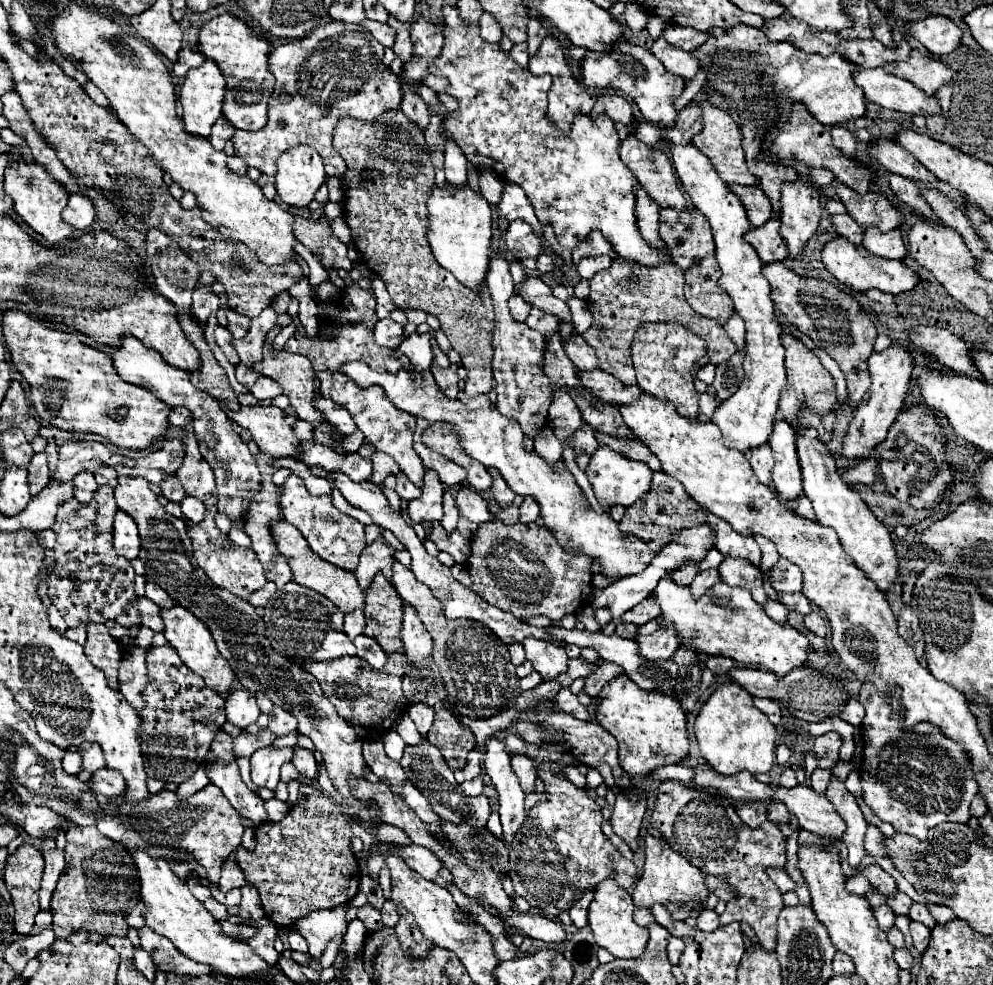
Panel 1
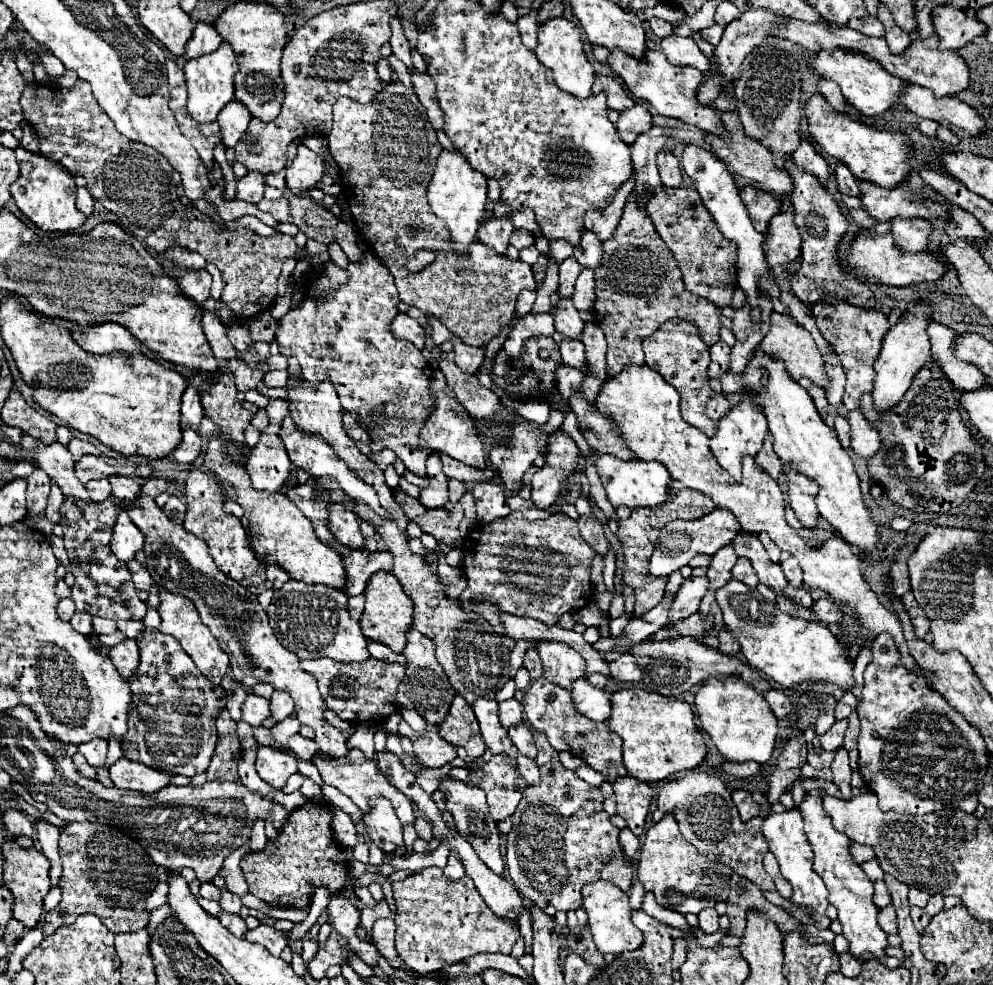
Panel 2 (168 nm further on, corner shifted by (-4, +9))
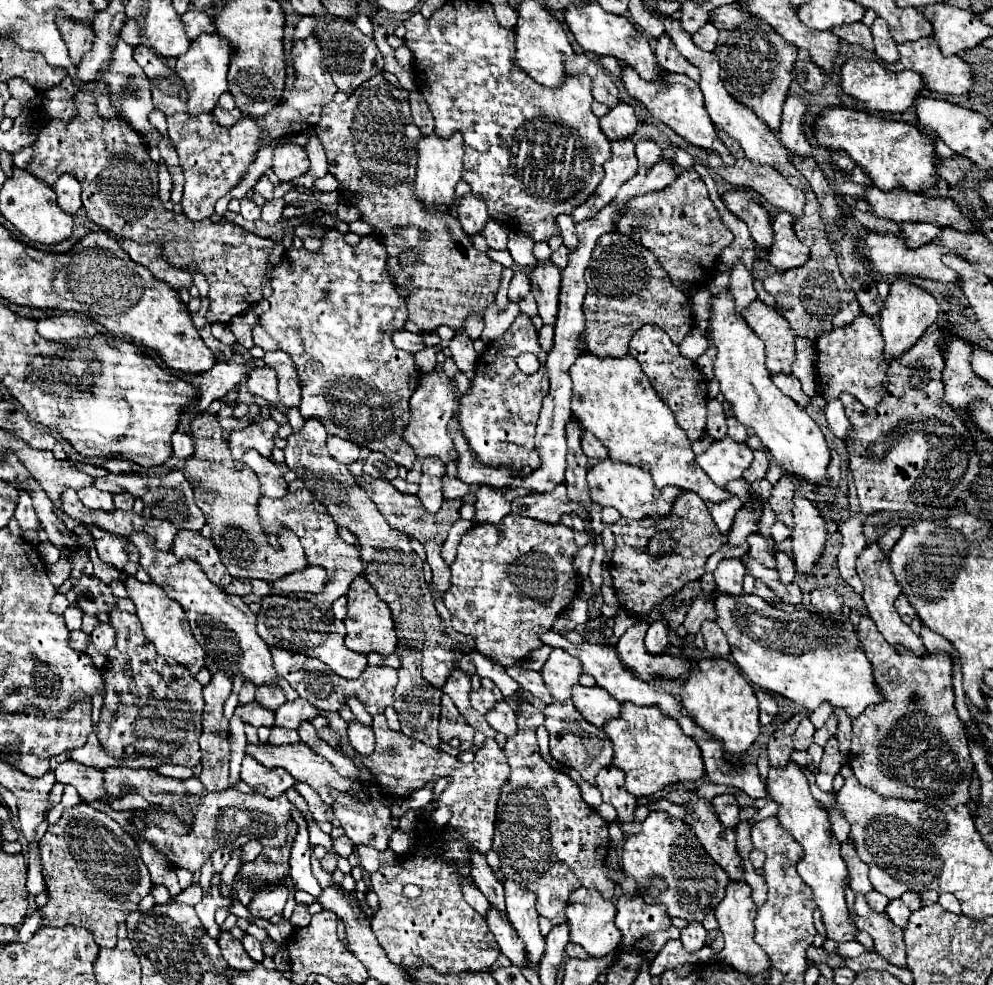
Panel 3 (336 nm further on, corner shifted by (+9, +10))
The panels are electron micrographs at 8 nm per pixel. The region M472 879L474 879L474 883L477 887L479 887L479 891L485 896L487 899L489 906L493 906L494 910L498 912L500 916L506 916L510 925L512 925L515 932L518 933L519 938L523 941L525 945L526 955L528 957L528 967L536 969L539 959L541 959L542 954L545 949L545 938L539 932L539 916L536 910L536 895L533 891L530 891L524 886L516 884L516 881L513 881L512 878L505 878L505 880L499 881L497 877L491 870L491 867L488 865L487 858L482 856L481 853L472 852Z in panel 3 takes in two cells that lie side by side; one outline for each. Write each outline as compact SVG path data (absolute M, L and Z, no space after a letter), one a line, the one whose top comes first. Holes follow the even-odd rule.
M472 852L472 858L472 879L475 885L479 887L489 906L493 906L500 916L506 916L503 882L497 880L485 856Z
M512 878L503 881L506 918L525 945L528 967L536 969L545 949L545 938L539 932L536 895Z

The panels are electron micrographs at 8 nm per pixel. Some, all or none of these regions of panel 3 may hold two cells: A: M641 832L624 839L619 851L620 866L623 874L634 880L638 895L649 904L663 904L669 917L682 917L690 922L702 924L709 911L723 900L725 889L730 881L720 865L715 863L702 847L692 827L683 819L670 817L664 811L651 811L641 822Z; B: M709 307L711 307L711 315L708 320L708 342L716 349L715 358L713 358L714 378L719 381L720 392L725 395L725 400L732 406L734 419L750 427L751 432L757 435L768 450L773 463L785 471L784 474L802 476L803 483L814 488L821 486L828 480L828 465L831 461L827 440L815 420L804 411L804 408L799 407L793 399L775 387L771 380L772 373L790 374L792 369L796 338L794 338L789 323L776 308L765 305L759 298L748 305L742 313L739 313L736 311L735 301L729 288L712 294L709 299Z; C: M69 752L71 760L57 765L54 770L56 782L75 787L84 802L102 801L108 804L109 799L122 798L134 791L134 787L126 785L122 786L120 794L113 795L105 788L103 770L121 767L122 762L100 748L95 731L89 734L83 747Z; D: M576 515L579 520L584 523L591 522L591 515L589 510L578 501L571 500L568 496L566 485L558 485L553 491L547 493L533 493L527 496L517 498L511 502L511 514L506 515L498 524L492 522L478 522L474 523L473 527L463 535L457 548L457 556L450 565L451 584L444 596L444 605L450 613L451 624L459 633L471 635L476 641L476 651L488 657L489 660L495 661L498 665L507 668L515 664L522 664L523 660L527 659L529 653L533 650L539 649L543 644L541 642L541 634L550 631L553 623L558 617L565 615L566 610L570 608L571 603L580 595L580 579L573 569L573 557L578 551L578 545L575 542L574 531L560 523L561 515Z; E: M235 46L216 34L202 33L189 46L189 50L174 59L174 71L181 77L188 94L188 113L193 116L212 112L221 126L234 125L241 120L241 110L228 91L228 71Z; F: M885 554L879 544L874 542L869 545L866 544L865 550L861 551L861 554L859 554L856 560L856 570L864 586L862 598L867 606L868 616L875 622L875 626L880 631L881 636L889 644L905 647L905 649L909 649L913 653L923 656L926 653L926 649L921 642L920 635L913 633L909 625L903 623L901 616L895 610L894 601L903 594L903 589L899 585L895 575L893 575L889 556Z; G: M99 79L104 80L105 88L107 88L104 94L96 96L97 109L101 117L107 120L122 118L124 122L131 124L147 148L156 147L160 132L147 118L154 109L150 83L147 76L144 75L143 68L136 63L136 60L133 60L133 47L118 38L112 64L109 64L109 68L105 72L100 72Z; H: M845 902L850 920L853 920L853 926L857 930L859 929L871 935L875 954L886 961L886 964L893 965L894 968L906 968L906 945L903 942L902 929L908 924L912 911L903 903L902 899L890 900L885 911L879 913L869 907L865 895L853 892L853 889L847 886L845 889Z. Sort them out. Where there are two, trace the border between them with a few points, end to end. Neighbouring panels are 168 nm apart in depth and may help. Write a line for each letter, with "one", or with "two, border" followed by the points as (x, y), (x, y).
A: one
B: two, border (741, 313), (746, 324), (763, 342), (764, 365), (770, 374)
C: two, border (71, 760), (87, 765), (102, 770)
D: two, border (511, 514), (523, 513), (545, 522), (558, 522)
E: two, border (227, 90), (216, 100), (212, 112)
F: one
G: one
H: two, border (884, 911), (888, 918), (901, 930)

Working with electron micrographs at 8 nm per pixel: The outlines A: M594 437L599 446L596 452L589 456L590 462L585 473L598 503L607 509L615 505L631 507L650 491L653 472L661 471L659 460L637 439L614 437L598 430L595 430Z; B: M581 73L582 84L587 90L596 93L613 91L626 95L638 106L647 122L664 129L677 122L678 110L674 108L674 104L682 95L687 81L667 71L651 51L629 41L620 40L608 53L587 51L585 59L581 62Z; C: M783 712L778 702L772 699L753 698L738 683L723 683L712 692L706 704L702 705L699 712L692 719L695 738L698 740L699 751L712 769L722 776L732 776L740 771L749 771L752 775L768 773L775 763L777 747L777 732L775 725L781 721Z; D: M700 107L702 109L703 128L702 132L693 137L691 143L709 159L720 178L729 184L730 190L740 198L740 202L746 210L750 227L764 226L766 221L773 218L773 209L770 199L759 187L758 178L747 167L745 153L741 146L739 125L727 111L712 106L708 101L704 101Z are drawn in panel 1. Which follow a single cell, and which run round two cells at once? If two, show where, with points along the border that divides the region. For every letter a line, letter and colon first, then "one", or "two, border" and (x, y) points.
A: two, border (599, 446), (609, 446), (632, 460), (644, 462), (653, 471)
B: one
C: two, border (753, 698), (753, 704), (774, 725)
D: two, border (729, 184), (744, 184), (758, 185)

